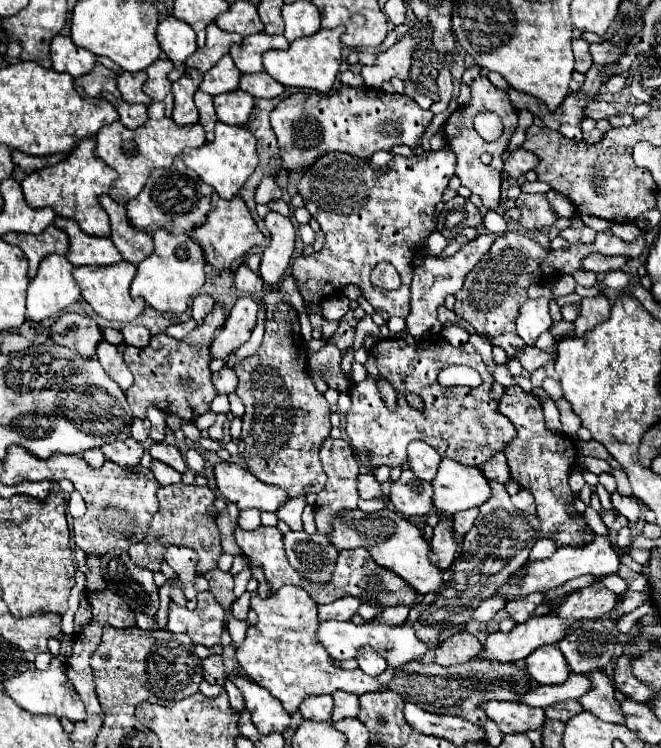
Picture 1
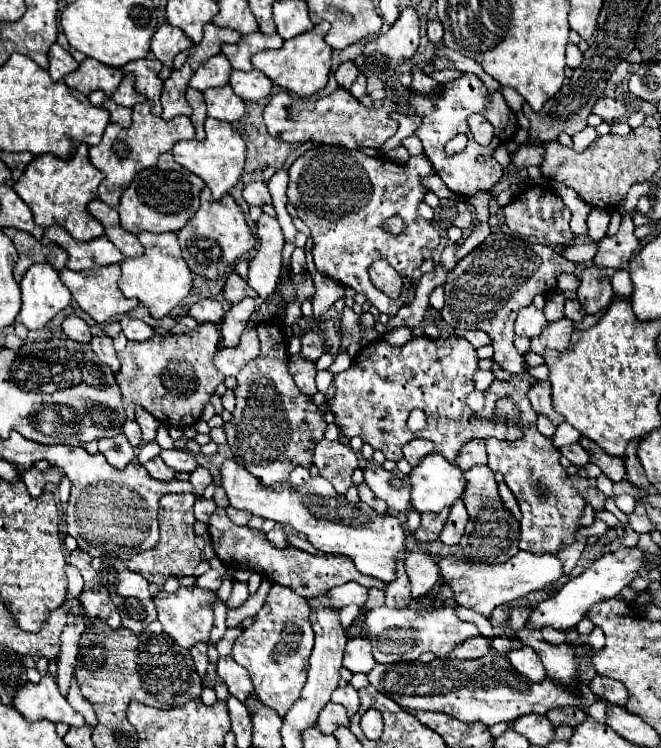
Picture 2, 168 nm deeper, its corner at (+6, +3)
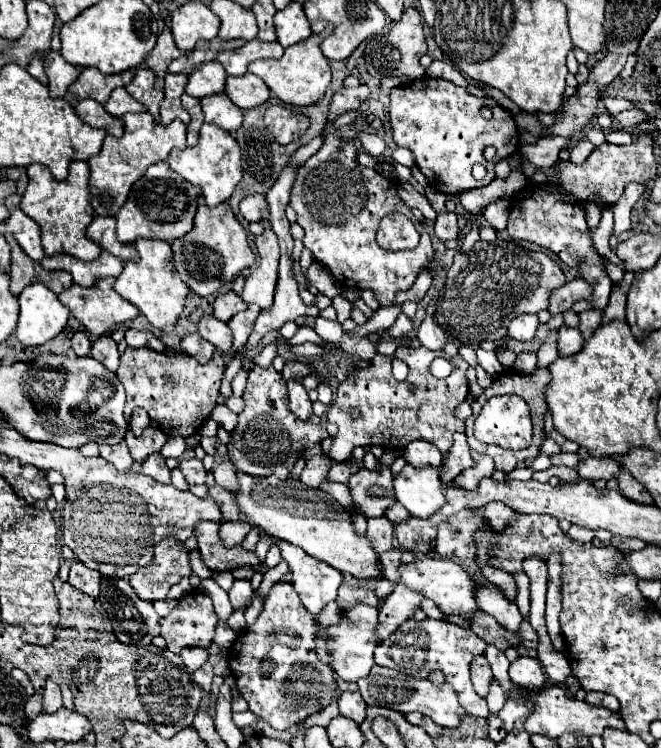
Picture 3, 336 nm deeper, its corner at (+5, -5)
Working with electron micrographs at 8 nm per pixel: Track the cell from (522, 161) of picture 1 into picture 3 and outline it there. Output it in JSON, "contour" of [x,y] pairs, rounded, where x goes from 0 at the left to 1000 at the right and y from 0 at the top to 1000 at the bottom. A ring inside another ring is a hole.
{"contour":[[[823,182],[811,193],[790,195],[790,209],[814,227],[829,227],[844,217],[844,203],[862,195],[862,187],[850,187],[847,182]]]}

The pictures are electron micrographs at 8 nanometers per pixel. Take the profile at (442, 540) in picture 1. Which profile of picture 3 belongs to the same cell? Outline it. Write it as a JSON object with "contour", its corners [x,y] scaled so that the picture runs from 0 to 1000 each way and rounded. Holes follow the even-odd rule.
{"contour":[[[602,781],[584,799],[572,824],[572,858],[590,850],[608,832],[620,829],[641,802],[638,791],[620,789],[614,781]]]}

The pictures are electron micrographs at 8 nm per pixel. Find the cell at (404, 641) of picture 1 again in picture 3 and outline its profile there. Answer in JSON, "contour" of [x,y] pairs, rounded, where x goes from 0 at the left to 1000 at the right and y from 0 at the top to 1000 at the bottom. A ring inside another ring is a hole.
{"contour":[[[644,826],[638,832],[617,829],[590,853],[572,858],[566,869],[566,882],[572,890],[596,893],[626,906],[644,906],[651,896],[669,896],[675,912],[681,912],[684,920],[693,925],[696,941],[705,947],[705,952],[723,960],[738,960],[741,949],[735,944],[735,936],[717,925],[711,912],[711,885],[720,874],[729,874],[732,869],[735,869],[735,858],[726,850],[720,850],[714,842],[702,842],[672,829]]]}

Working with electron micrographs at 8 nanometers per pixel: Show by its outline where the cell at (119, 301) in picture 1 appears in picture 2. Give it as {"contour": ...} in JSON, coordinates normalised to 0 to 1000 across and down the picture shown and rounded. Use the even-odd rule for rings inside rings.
{"contour":[[[171,353],[171,356],[150,356],[150,358],[141,358],[141,361],[132,361],[132,364],[110,364],[104,358],[95,358],[89,364],[89,372],[92,377],[104,385],[110,401],[120,406],[123,414],[129,414],[144,430],[150,433],[159,433],[171,425],[177,425],[180,420],[192,420],[195,414],[207,412],[207,401],[195,401],[189,396],[183,396],[183,388],[177,382],[177,374],[183,369],[183,361],[180,361],[180,353]]]}

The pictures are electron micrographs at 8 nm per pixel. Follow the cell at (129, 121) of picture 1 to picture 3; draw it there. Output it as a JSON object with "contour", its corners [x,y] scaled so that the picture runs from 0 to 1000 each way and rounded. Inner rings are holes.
{"contour":[[[133,131],[133,134],[124,134],[115,139],[115,150],[118,155],[133,166],[139,166],[142,171],[157,171],[163,179],[182,184],[188,179],[188,166],[182,158],[172,158],[169,152],[163,152],[157,147],[154,139],[148,139],[145,134]]]}

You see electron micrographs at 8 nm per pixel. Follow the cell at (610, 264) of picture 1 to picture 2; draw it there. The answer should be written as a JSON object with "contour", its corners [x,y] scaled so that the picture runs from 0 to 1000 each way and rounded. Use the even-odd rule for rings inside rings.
{"contour":[[[952,289],[943,291],[939,297],[939,305],[930,316],[918,316],[906,324],[906,337],[903,342],[897,345],[897,353],[906,356],[906,358],[946,358],[949,350],[955,348],[958,337],[967,332],[970,321],[958,313],[961,307],[961,299]]]}

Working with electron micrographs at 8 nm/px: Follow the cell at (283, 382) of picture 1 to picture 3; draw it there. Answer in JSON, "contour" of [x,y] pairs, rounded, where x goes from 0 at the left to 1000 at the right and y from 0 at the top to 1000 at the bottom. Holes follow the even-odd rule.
{"contour":[[[411,489],[384,492],[375,497],[375,513],[369,521],[369,548],[360,553],[360,570],[348,580],[348,618],[357,628],[378,636],[418,636],[433,642],[448,615],[457,612],[469,599],[496,586],[493,572],[478,564],[454,561],[439,551],[433,508]]]}

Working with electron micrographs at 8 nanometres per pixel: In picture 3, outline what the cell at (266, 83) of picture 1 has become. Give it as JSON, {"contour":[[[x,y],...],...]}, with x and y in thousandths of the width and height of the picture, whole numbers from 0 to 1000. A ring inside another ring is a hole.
{"contour":[[[372,96],[363,104],[342,104],[342,126],[360,144],[378,147],[399,139],[408,131],[408,118],[390,102]]]}

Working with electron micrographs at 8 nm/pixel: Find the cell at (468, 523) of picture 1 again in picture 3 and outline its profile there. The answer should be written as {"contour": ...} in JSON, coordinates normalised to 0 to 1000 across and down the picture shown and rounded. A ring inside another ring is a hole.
{"contour":[[[699,682],[663,703],[660,738],[669,746],[717,746],[717,711],[729,703],[729,693],[714,682]]]}

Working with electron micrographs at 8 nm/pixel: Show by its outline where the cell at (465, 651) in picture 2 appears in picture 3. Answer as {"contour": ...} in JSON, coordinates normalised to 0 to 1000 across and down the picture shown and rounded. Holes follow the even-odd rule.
{"contour":[[[732,874],[717,877],[717,882],[711,888],[711,901],[714,901],[717,922],[726,930],[738,930],[738,920],[741,920],[741,909],[744,909],[744,893],[741,893],[741,888],[738,888]]]}

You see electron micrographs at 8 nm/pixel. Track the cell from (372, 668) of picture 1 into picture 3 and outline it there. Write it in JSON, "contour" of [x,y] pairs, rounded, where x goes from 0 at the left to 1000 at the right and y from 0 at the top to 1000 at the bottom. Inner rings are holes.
{"contour":[[[542,807],[542,813],[533,813],[530,818],[517,821],[511,837],[499,840],[499,850],[505,850],[505,898],[517,909],[539,912],[560,901],[566,890],[569,837],[572,837],[572,813],[557,807]]]}

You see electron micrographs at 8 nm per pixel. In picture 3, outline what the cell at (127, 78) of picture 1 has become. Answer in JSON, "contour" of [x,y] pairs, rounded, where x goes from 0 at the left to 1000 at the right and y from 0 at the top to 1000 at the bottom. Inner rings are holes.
{"contour":[[[175,118],[175,120],[169,123],[169,128],[166,128],[166,134],[157,139],[157,144],[160,144],[169,155],[175,155],[175,158],[182,158],[182,155],[191,152],[191,150],[221,150],[221,142],[212,139],[209,134],[203,134],[203,131],[191,123],[191,118]]]}

